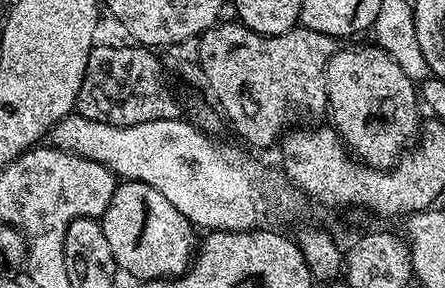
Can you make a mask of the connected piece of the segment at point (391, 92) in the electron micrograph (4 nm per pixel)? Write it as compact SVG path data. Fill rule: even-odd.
M379 46L372 48L341 47L330 58L326 70L326 90L328 91L328 108L332 120L336 123L335 131L350 149L351 155L369 168L390 168L406 149L417 139L422 128L422 116L416 113L418 88L413 80L402 74L402 66L383 52Z

